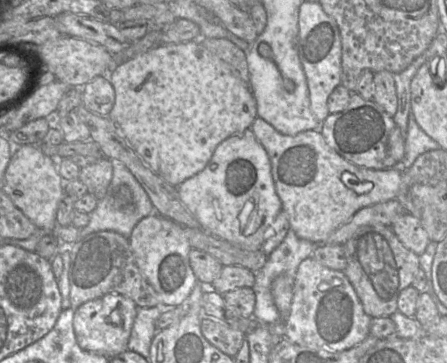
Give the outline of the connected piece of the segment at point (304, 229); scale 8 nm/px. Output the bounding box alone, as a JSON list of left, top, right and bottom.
[251,117,403,244]

